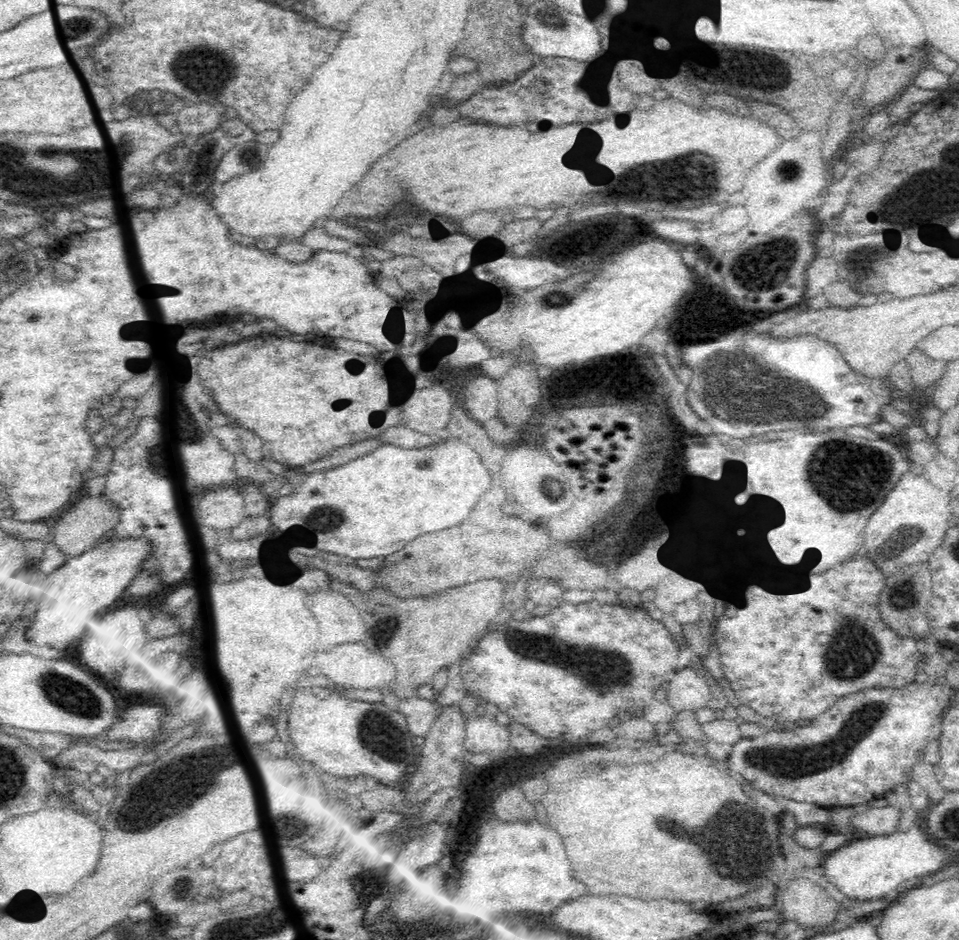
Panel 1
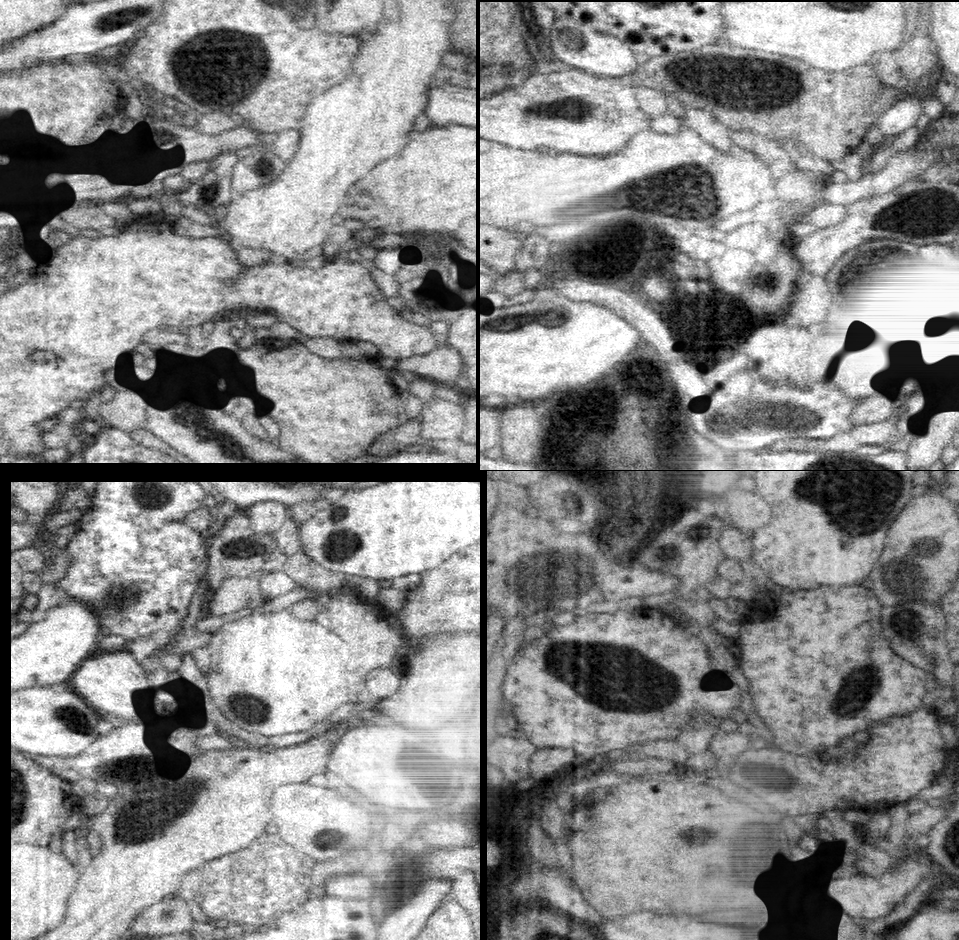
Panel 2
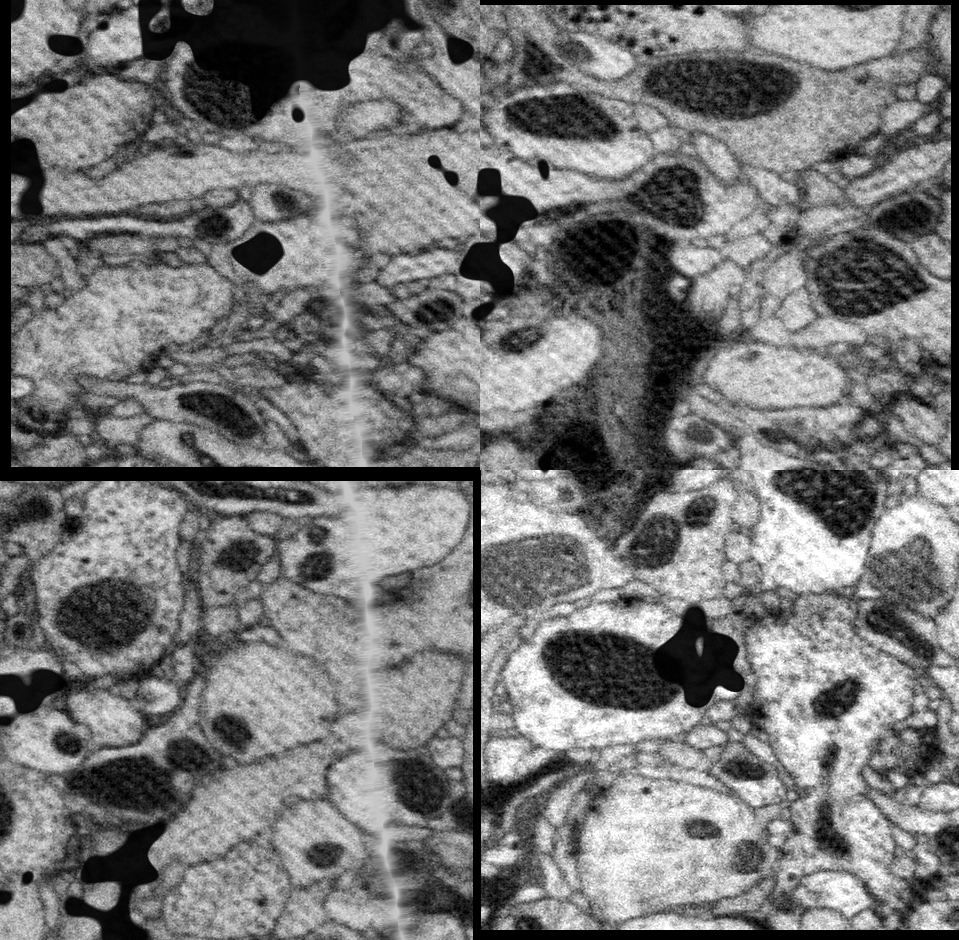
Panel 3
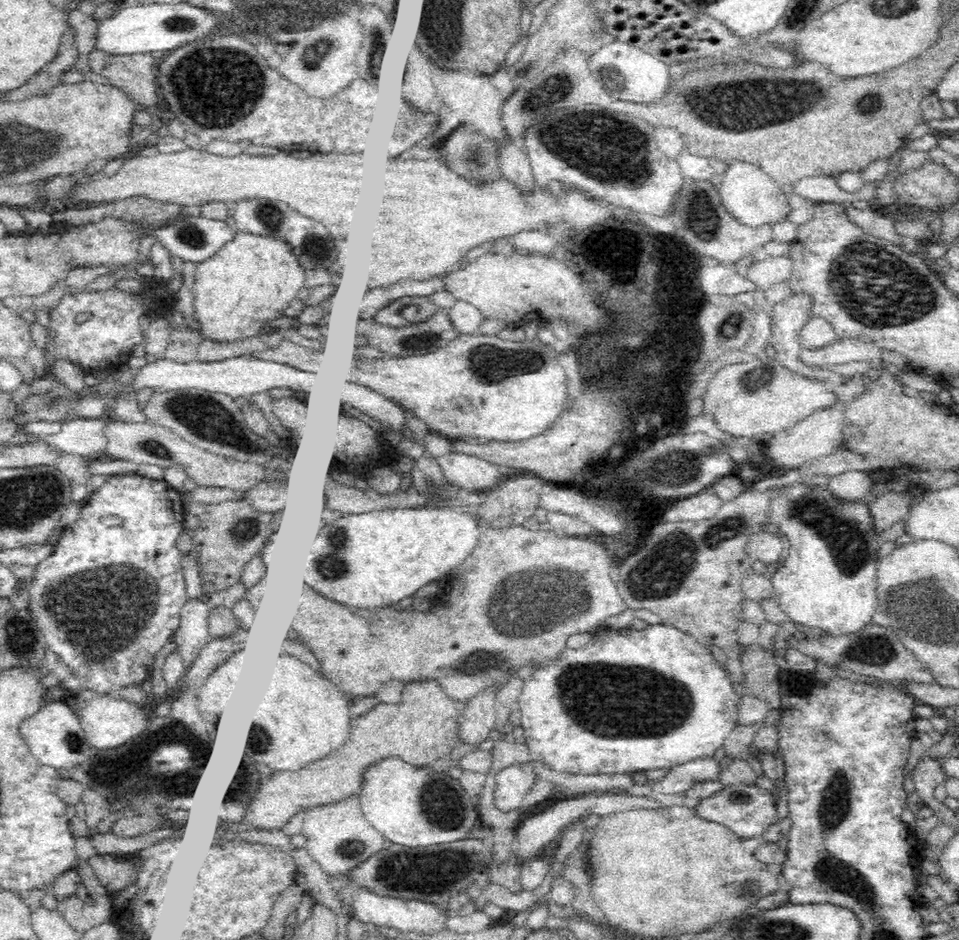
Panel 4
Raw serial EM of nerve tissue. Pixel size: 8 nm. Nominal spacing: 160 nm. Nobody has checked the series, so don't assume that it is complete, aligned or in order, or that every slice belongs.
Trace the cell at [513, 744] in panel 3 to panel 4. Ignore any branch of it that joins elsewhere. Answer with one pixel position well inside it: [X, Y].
[513, 783]

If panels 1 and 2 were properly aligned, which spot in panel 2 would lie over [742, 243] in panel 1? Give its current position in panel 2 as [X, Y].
[750, 247]

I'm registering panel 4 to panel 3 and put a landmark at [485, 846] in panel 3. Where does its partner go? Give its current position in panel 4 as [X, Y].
[491, 865]

